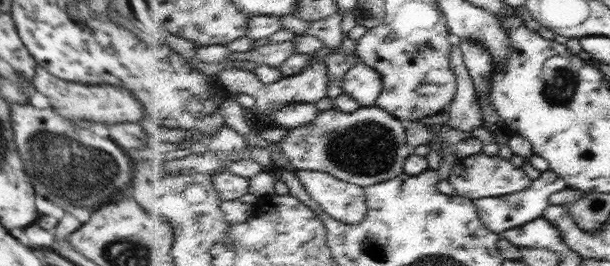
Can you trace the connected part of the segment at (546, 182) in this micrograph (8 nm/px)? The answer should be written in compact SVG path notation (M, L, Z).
M550 169L541 174L541 176L533 181L533 184L524 191L501 195L498 197L483 197L476 200L481 218L485 224L496 233L503 234L512 228L529 224L531 221L537 220L547 212L551 206L550 197L562 189L569 187L569 182L565 180L555 169Z

